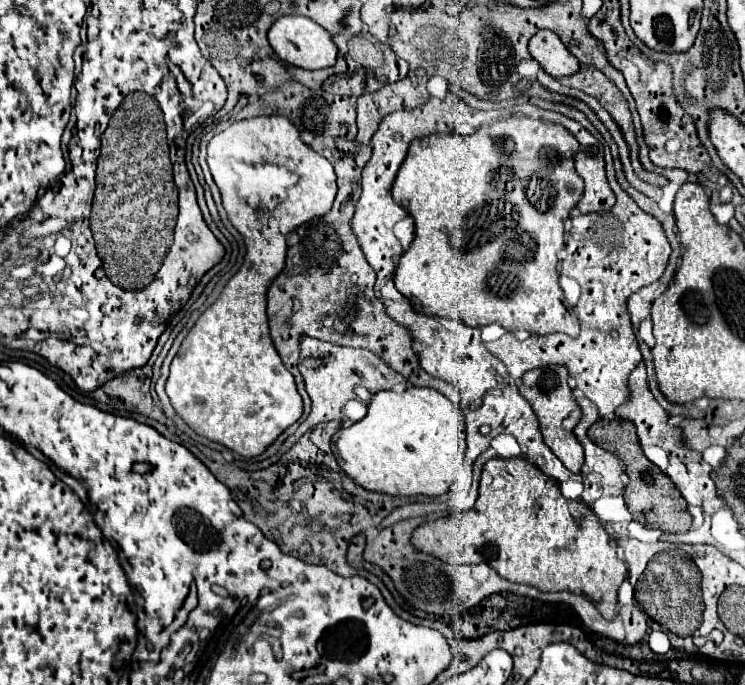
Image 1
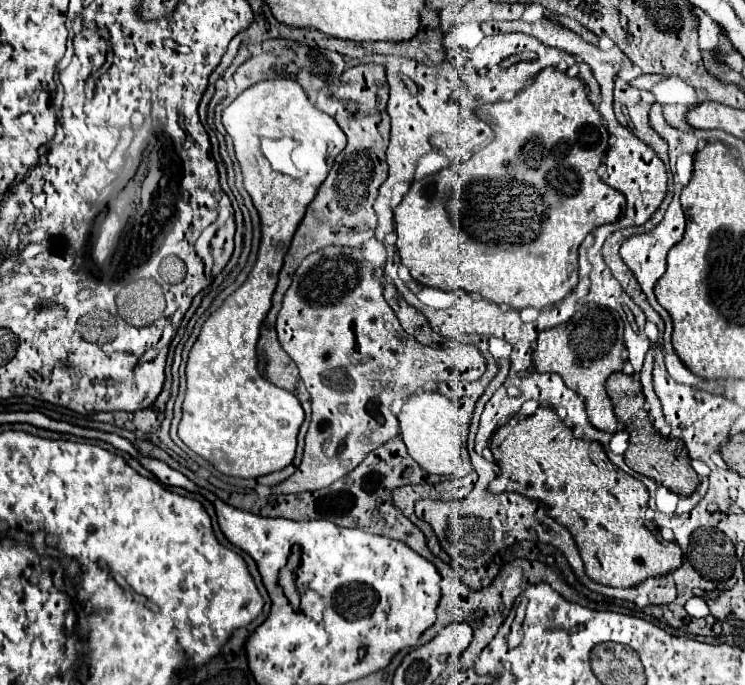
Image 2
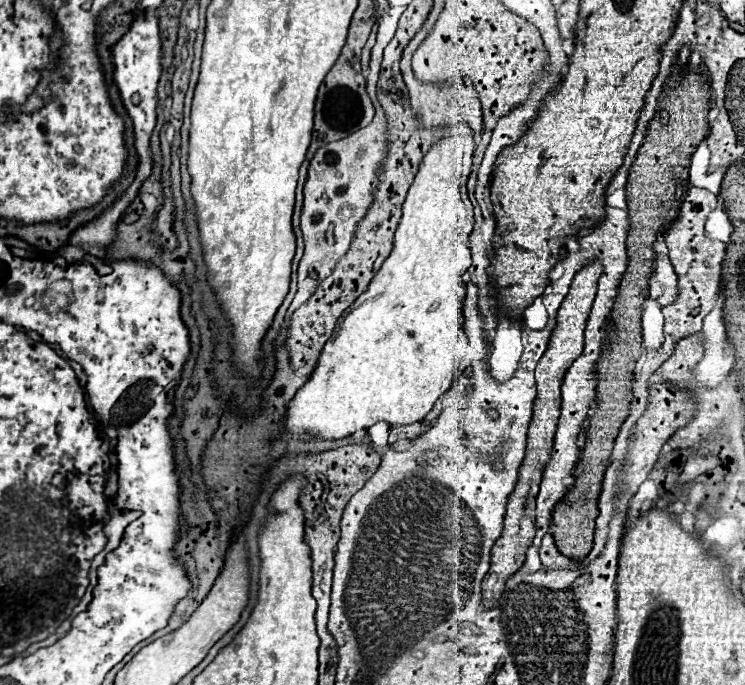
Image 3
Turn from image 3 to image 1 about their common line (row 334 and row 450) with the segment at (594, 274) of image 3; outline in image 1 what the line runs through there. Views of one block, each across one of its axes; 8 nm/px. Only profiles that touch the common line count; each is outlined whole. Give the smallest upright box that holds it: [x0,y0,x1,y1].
[520,366,584,474]

